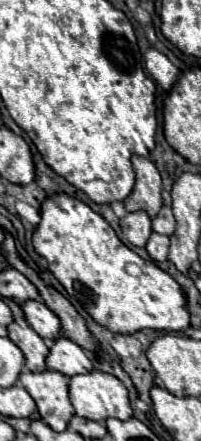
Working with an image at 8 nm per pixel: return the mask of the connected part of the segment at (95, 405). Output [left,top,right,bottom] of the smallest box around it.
[70,371,132,421]

